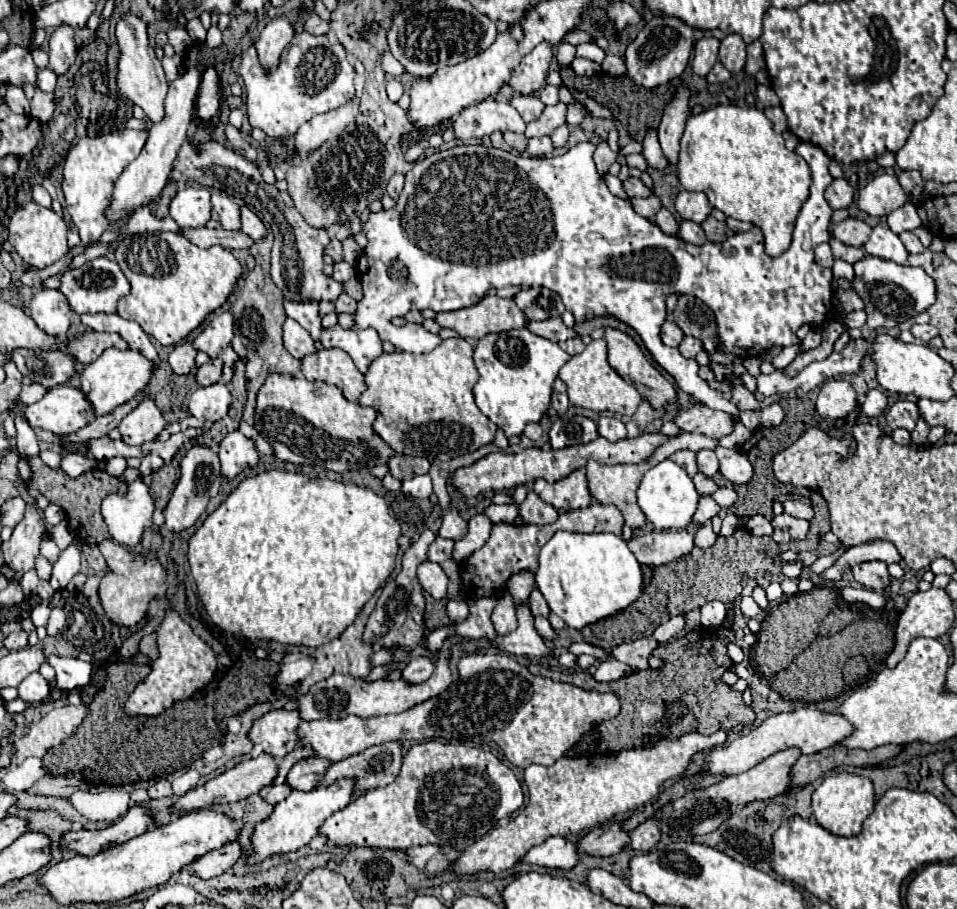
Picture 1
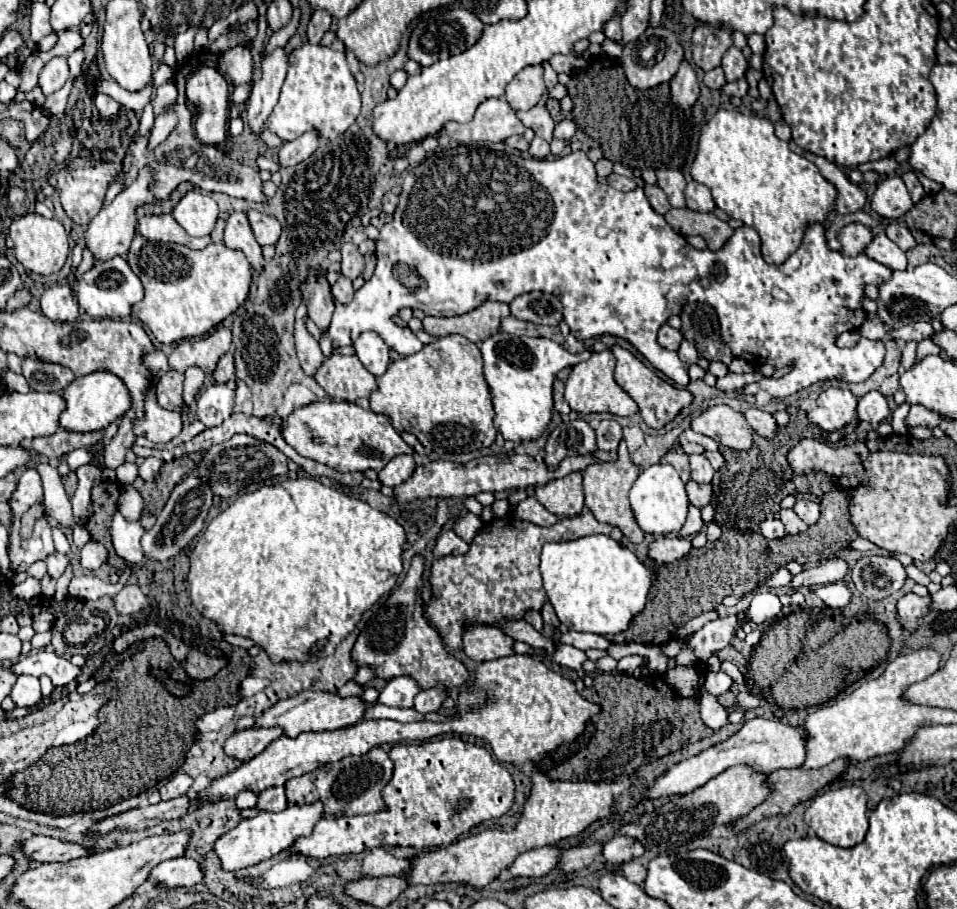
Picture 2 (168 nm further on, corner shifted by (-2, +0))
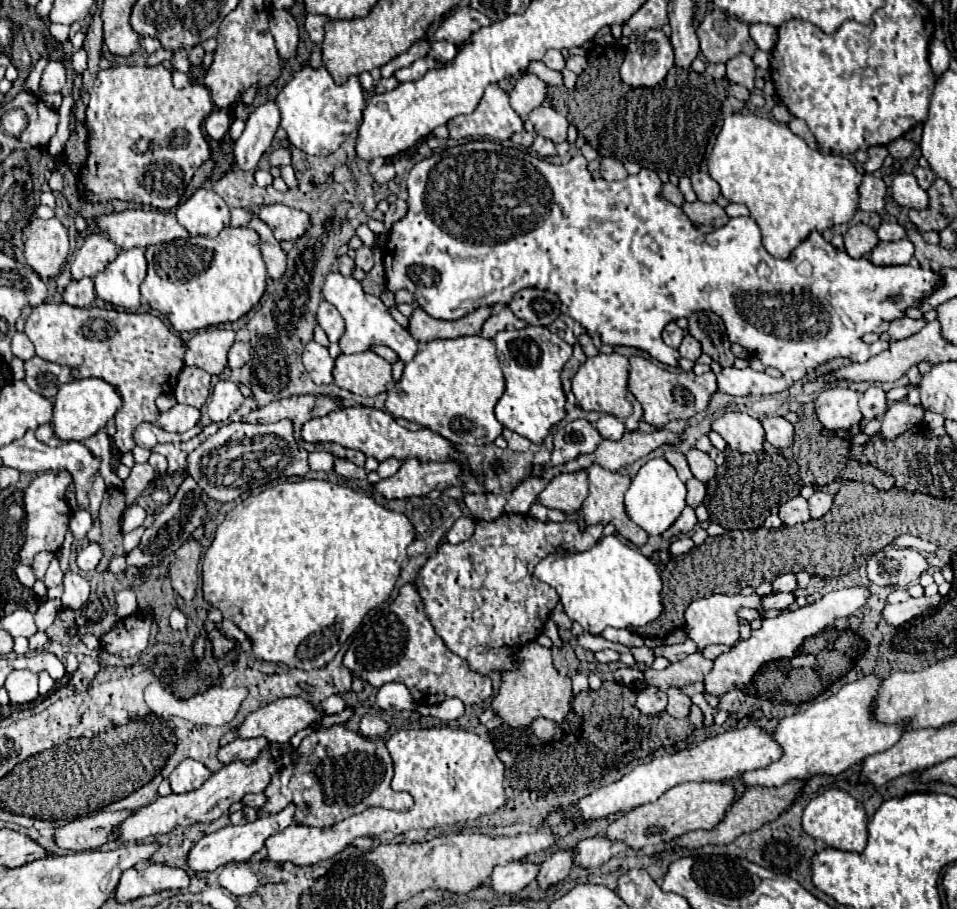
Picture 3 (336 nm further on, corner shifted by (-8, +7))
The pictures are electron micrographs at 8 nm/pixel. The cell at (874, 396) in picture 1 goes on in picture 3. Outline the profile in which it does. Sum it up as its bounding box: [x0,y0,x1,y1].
[860,386,888,420]

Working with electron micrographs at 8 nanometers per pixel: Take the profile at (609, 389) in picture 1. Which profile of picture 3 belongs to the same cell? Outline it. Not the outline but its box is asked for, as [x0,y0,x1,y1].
[572,354,632,418]

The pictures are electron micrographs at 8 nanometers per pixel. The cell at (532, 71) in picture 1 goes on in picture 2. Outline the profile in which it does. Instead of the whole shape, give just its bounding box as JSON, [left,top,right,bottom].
[506,67,546,111]

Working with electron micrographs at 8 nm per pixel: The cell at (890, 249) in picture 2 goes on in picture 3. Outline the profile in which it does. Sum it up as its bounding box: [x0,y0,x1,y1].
[870,238,914,266]

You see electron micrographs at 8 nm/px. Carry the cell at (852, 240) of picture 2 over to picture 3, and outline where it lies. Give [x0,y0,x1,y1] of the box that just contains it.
[844,224,878,258]

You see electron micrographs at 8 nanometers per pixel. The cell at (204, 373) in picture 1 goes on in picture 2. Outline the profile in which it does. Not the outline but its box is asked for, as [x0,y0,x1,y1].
[214,353,234,383]

